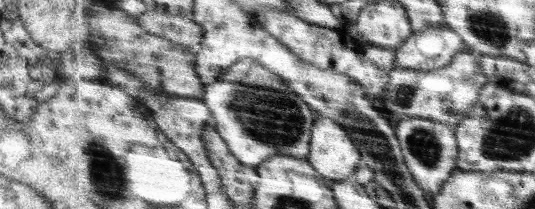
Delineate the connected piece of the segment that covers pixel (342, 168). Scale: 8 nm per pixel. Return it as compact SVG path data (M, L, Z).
M318 117L308 158L320 173L334 183L355 175L358 164L363 161L363 151L356 147L354 139L340 123L328 117Z

